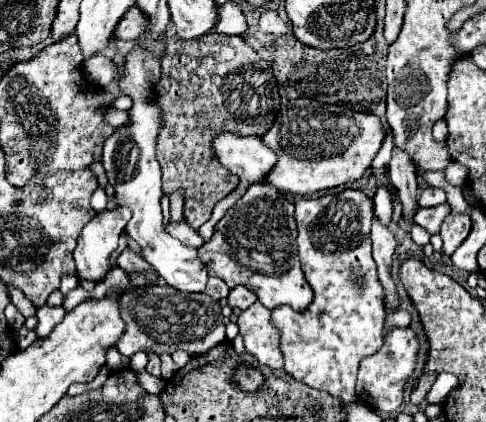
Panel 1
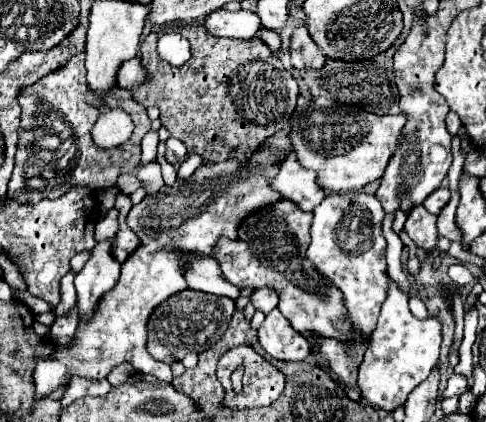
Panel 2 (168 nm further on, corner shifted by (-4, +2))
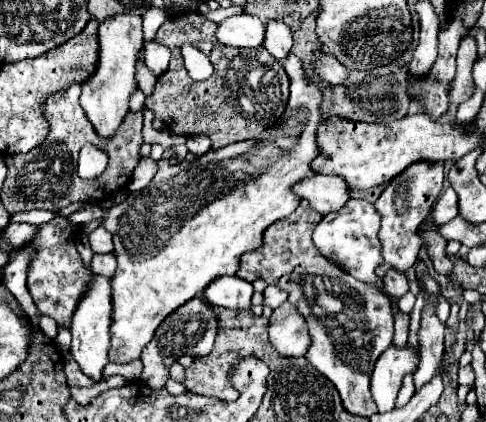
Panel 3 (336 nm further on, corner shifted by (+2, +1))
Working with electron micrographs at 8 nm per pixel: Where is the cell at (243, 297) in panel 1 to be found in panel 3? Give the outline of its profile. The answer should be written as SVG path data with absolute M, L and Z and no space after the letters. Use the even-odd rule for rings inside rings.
M270 285L270 287L264 291L264 305L272 307L272 309L276 309L278 305L282 305L286 299L288 299L288 291L282 291L282 289L278 289L278 287L272 287L272 285Z

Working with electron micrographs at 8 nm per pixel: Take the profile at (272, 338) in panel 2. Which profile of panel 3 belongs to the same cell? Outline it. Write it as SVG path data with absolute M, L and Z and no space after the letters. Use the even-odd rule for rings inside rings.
M288 301L276 307L270 317L270 343L284 357L302 357L308 353L310 339L304 317L300 317L296 307Z

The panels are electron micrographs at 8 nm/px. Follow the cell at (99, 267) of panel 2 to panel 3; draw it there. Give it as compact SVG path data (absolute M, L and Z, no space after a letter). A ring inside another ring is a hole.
M94 275L86 295L80 299L74 319L72 319L72 347L70 353L74 355L76 363L80 365L80 371L94 381L100 381L104 375L104 367L110 363L108 359L108 345L110 345L110 323L112 323L112 289L110 279L102 275Z

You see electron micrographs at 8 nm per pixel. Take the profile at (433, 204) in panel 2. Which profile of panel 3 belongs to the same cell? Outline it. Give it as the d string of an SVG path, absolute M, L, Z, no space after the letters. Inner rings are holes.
M446 189L436 207L434 207L434 219L436 223L446 223L446 221L452 221L452 217L458 215L458 197L456 197L456 191L454 189Z

